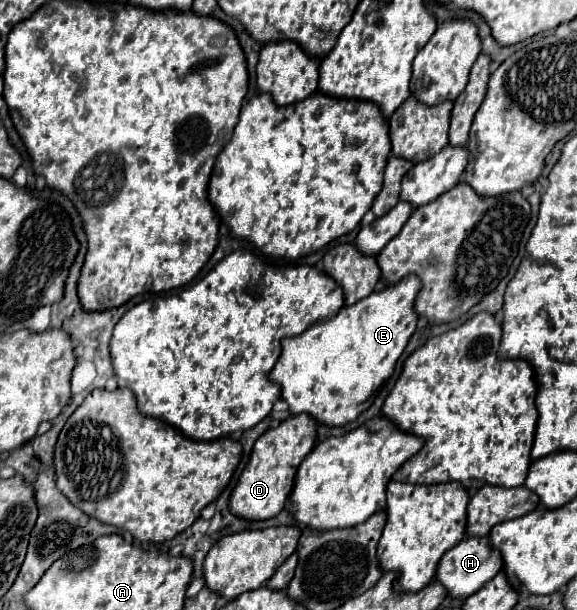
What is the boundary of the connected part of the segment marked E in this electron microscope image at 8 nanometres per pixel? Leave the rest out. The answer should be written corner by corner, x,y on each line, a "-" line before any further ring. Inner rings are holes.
406,277
398,285
378,289
362,301
342,307
336,317
316,323
314,329
290,337
268,375
272,383
280,385
288,411
306,413
326,427
342,427
366,411
378,387
394,373
396,361
416,331
418,315
412,307
418,291
418,279

